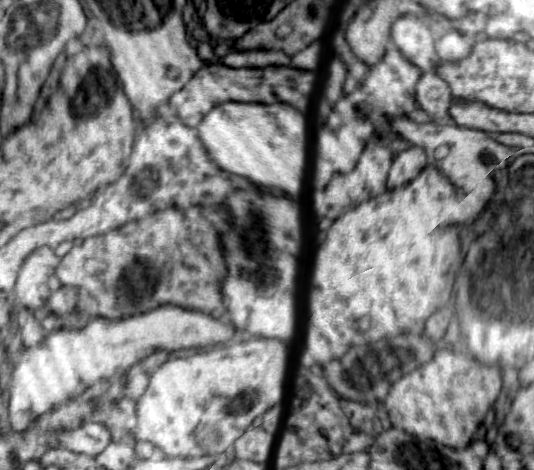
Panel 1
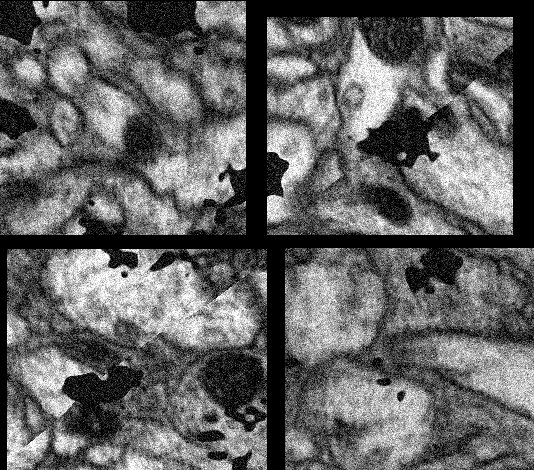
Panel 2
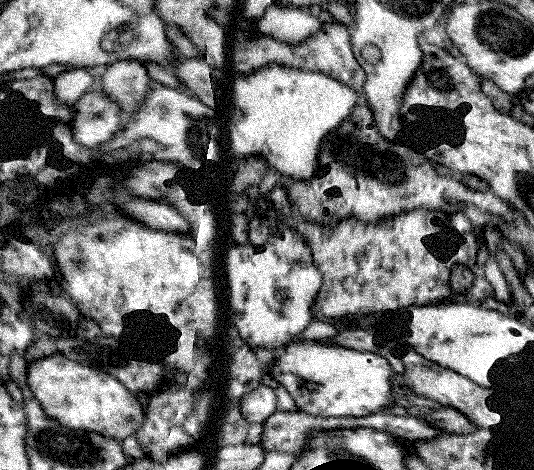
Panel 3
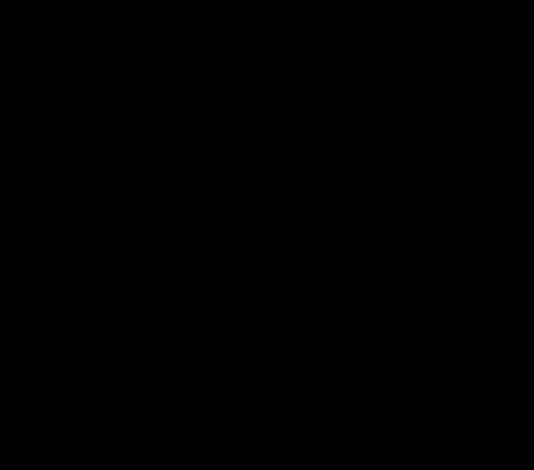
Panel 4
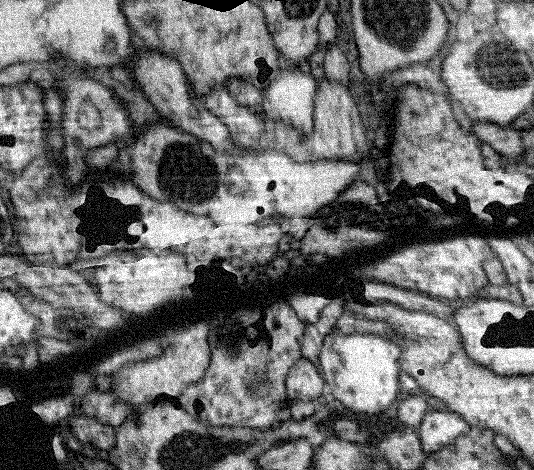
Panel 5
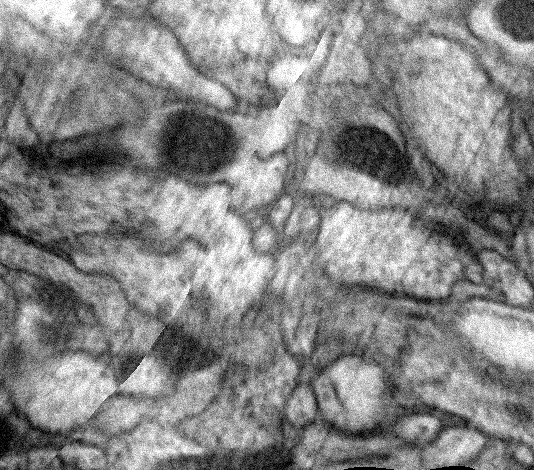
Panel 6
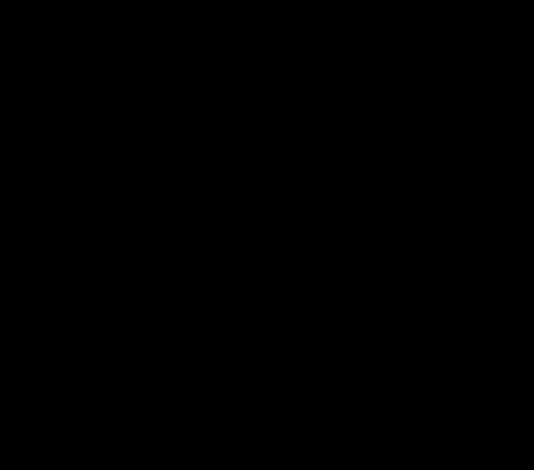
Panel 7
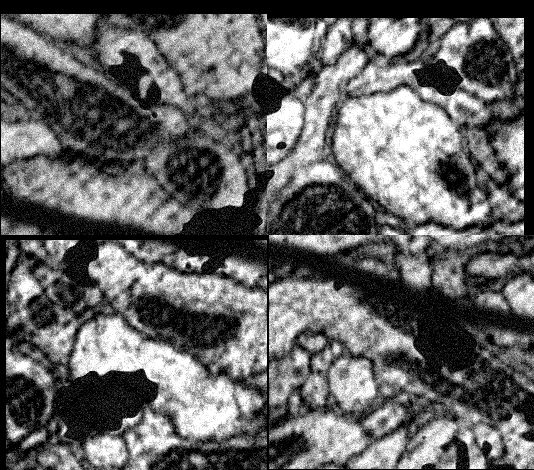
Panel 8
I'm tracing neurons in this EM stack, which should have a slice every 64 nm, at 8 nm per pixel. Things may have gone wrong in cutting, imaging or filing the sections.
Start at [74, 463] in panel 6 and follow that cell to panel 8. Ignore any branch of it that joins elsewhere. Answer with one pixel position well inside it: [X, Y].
[100, 450]

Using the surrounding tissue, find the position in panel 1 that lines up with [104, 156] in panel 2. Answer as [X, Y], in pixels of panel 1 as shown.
[405, 121]

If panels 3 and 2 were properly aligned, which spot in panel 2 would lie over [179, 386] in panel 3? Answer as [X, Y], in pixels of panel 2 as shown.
[172, 353]

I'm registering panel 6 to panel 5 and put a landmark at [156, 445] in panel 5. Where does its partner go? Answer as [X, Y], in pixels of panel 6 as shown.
[150, 468]

